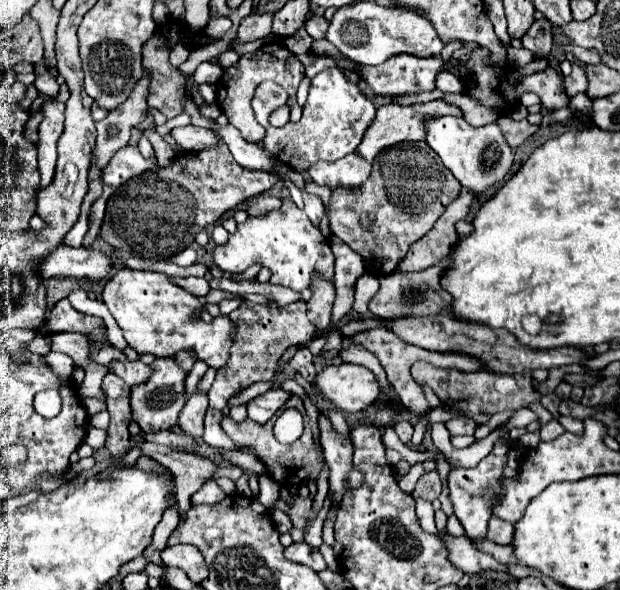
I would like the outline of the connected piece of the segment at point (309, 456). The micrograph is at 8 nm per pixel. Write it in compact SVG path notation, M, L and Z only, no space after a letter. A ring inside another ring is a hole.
M292 396L292 400L288 400L288 404L284 404L273 416L272 420L268 420L266 424L256 424L256 422L250 420L250 418L246 418L246 420L242 420L242 422L236 422L236 420L232 420L230 416L224 416L222 422L220 422L220 426L222 426L222 430L230 436L230 440L232 440L234 444L246 446L246 448L248 448L248 450L246 450L248 454L254 454L254 456L258 456L258 458L264 462L264 466L266 466L266 470L268 470L268 474L270 474L272 480L276 480L276 482L282 484L282 486L292 486L292 484L300 486L300 484L308 482L310 478L318 478L318 472L320 472L320 450L314 446L312 432L310 432L310 428L308 428L308 416L304 409L305 407L304 404L302 404L302 400L300 400L298 396ZM287 408L296 408L296 410L300 410L300 412L304 414L304 434L302 434L294 444L284 446L284 444L280 444L280 442L274 438L272 426L274 426L274 422L276 422L276 418L282 413L282 410Z

